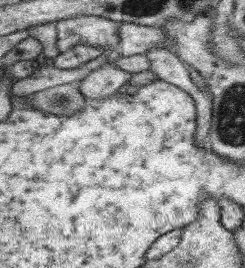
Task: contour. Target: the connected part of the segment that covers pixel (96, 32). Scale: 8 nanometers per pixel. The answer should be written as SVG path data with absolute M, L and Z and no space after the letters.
M77 16L59 20L56 46L59 53L69 52L73 47L89 42L91 46L104 50L118 50L118 25L99 16Z

